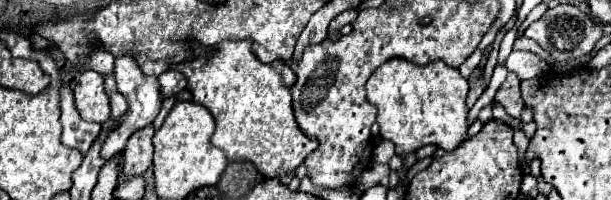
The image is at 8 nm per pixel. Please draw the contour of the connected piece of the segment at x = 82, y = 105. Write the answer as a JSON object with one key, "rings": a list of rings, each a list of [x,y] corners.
{"rings":[[[83,71],[77,79],[73,93],[75,105],[85,121],[105,123],[109,119],[109,97],[103,91],[103,77],[97,71]]]}

